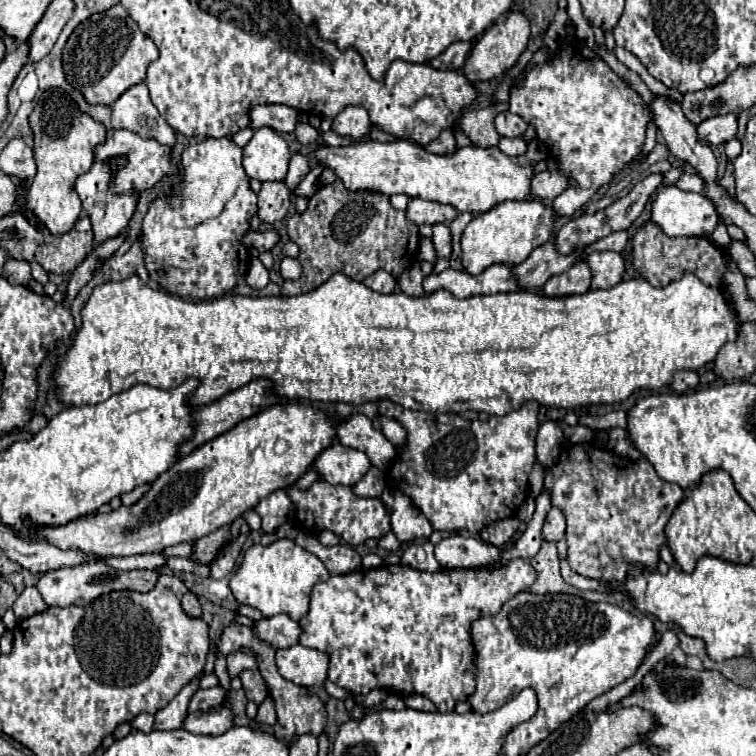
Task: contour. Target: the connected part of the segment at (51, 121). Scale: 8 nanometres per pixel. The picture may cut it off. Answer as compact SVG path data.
M46 90L34 112L30 114L30 128L34 132L34 160L38 166L36 178L28 190L28 208L40 218L50 234L64 234L72 230L80 218L82 202L74 192L74 182L94 164L94 148L104 142L104 124L80 112L76 102L62 90Z

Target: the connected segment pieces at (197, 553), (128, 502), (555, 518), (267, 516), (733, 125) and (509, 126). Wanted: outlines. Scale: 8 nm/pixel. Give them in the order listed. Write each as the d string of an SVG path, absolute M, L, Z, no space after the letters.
M222 526L222 528L218 528L214 534L208 534L208 536L200 538L200 540L196 540L196 542L194 542L192 560L210 564L228 540L230 540L230 526Z
M144 484L144 486L138 486L138 488L134 488L132 492L126 492L126 494L122 494L122 504L124 506L132 506L134 502L138 502L146 492L148 492L148 484Z
M550 508L544 526L542 526L542 540L546 542L558 542L564 538L564 530L566 530L566 520L562 510L558 508Z
M276 490L256 506L256 512L260 512L262 518L262 530L272 532L294 514L294 502L284 490Z
M726 114L726 116L714 116L698 124L700 140L706 144L724 144L736 136L738 130L738 114Z
M500 112L496 116L496 130L500 136L506 136L506 138L522 136L526 132L526 128L528 128L528 124L512 112Z

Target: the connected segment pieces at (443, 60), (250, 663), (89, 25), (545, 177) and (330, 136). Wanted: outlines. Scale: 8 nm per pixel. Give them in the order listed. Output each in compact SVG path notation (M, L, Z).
M454 42L448 46L448 50L444 50L440 56L430 60L430 66L438 70L458 70L464 66L472 46L474 42Z
M240 650L228 654L226 662L228 662L228 674L230 674L230 678L240 676L240 672L244 672L244 670L254 670L256 668L254 656L250 656L246 652L240 652Z
M120 4L84 20L72 32L62 50L62 66L70 86L80 90L90 104L102 106L114 104L130 86L142 82L148 64L156 58L156 44L140 32L138 24L134 24Z
M540 172L530 180L530 198L540 200L554 200L558 194L562 194L568 188L568 176L562 172Z
M332 130L322 132L322 140L324 140L328 146L346 146L346 144L352 144L352 142L354 142L354 140L350 140L350 138L338 136L338 134L332 132Z

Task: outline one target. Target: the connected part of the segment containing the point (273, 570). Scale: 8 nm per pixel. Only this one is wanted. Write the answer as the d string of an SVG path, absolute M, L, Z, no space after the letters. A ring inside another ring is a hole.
M278 540L270 546L250 546L238 572L230 580L230 588L240 604L254 606L268 618L276 614L288 614L292 620L300 620L308 612L312 586L326 582L328 578L330 574L318 556L306 552L292 540Z

